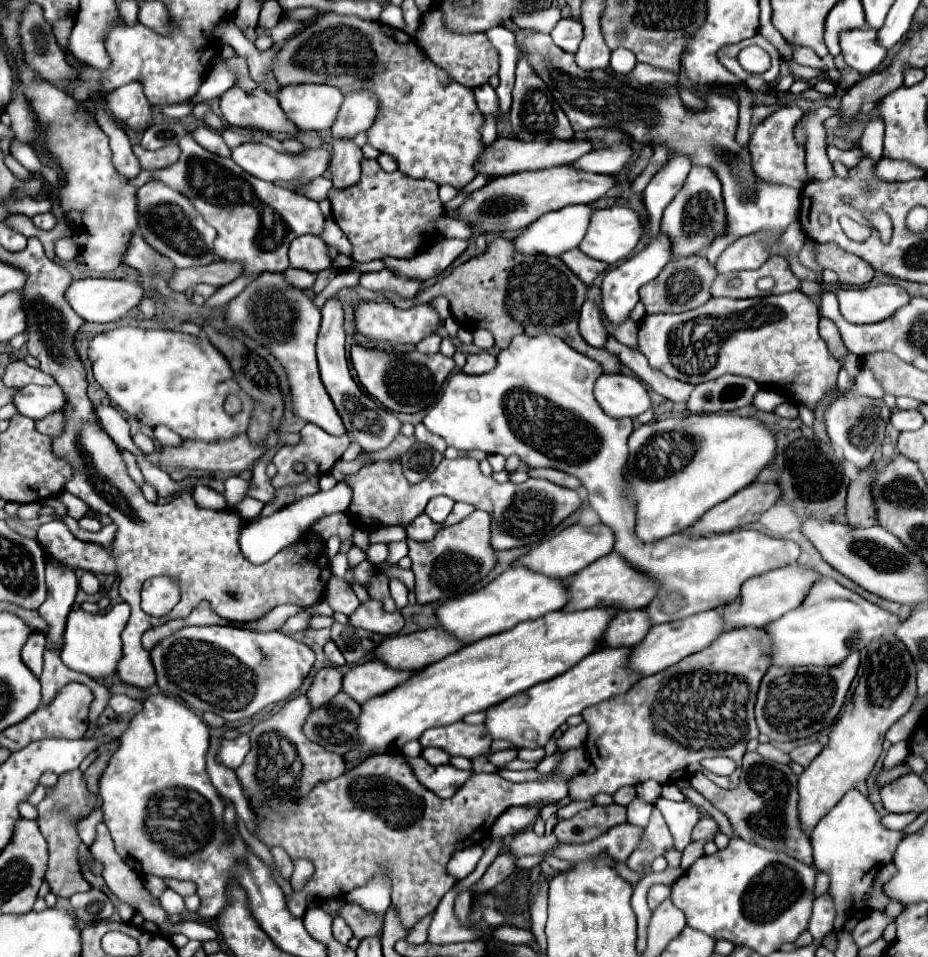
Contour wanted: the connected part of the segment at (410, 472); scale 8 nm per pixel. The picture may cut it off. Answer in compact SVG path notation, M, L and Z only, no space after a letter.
M416 442L402 458L400 458L400 464L402 464L402 472L406 476L406 480L410 484L416 484L420 480L424 480L424 476L428 476L442 460L444 456L440 452L436 452L432 446L428 444L422 444L422 442Z

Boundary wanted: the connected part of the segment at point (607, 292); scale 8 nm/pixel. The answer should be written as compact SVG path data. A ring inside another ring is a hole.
M658 234L642 252L638 252L636 256L608 268L608 272L604 274L604 282L602 282L602 308L608 316L610 322L614 324L620 324L628 318L630 310L636 306L638 302L638 290L640 286L644 286L646 282L650 282L652 278L656 278L660 274L660 270L672 260L672 242L666 234Z

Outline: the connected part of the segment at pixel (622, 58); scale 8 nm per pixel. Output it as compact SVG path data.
M624 48L614 50L614 74L628 74L636 66L636 56Z

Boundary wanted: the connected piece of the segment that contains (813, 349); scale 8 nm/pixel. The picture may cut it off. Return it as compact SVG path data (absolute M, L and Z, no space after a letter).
M800 290L748 300L712 298L706 304L682 314L644 316L638 330L638 350L648 358L648 364L652 364L654 370L660 370L670 378L700 384L724 374L748 376L762 386L766 384L770 388L780 388L792 400L814 410L814 406L830 390L836 390L836 376L842 368L818 334L818 320L818 306Z

